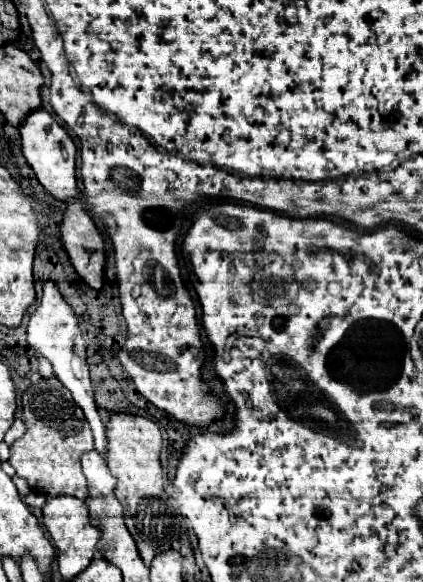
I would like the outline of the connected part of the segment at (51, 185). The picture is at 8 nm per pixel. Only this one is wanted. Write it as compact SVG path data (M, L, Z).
M37 110L29 114L29 118L19 130L23 138L23 156L27 158L29 166L35 170L39 184L57 200L67 202L69 198L75 198L79 194L77 176L75 176L77 146L67 134L67 130L61 124L57 124L57 120L45 110Z

